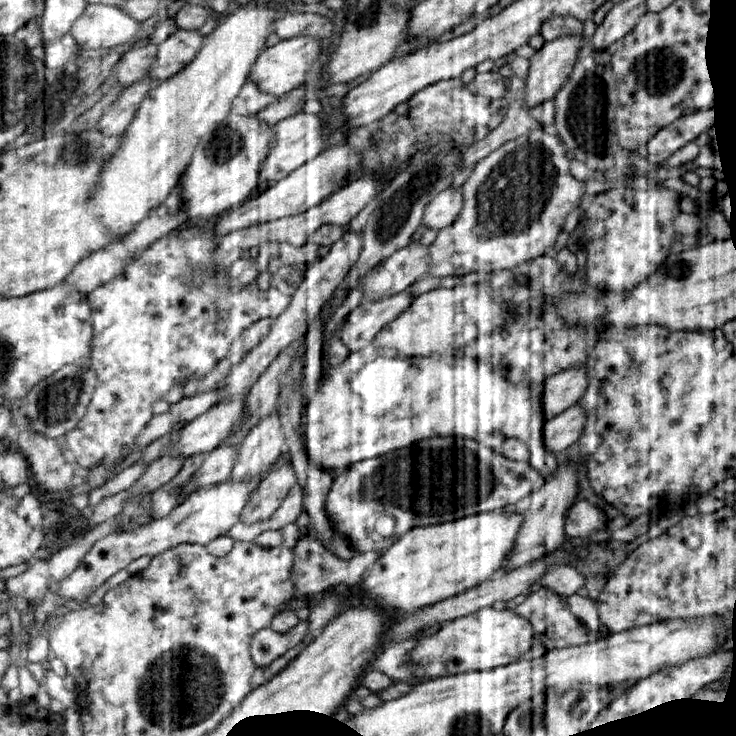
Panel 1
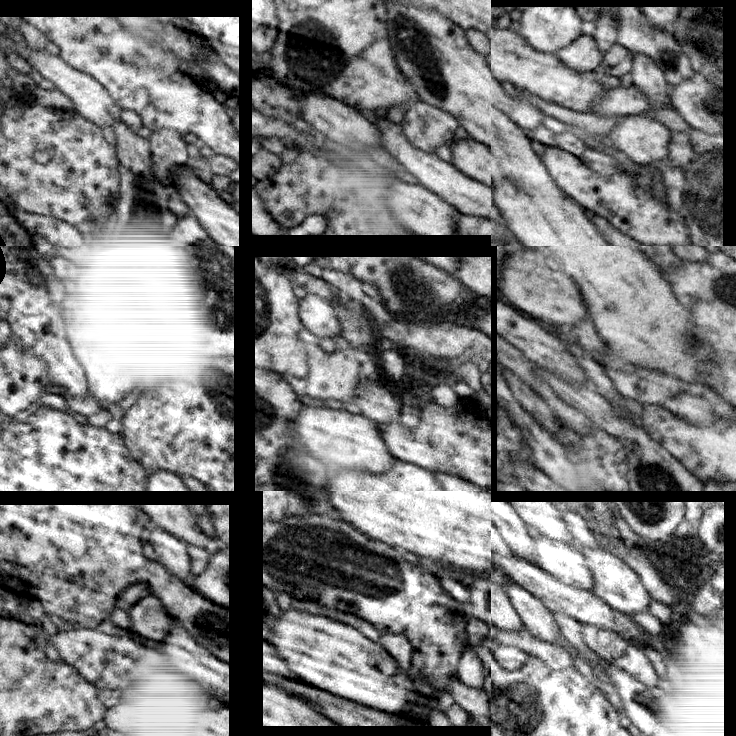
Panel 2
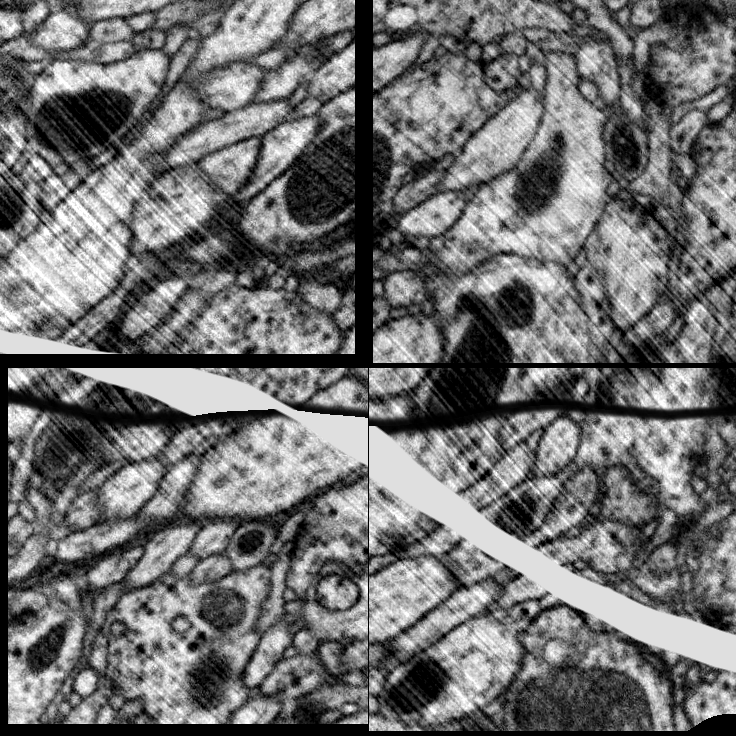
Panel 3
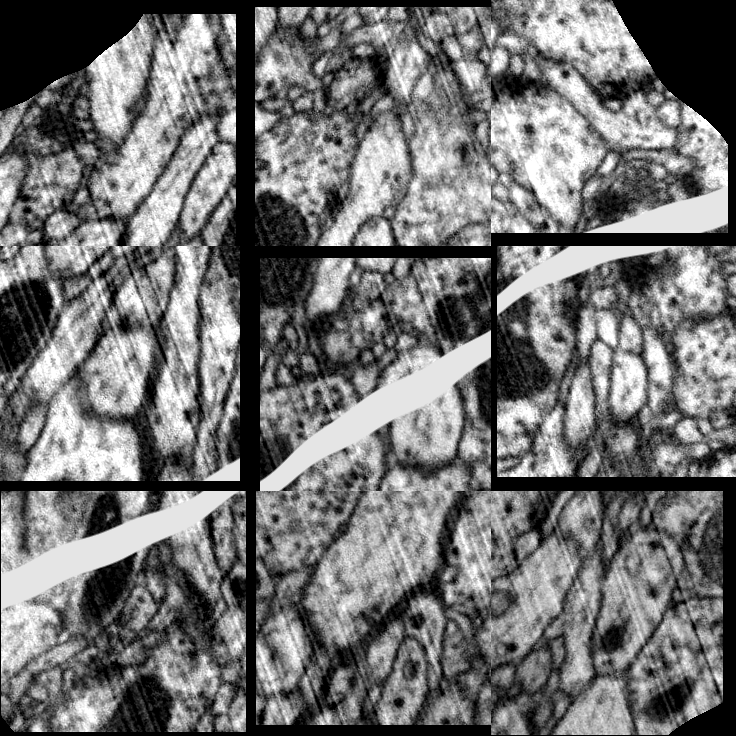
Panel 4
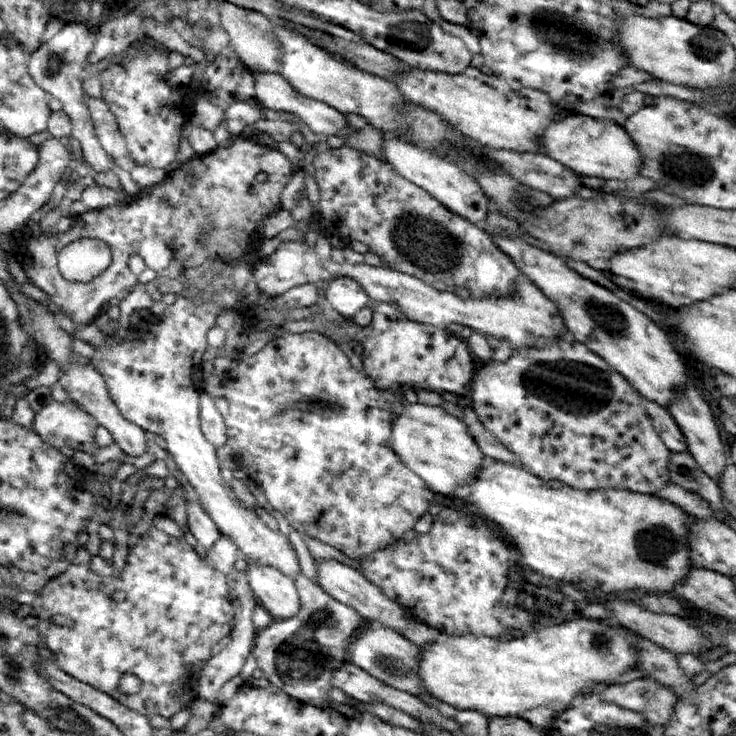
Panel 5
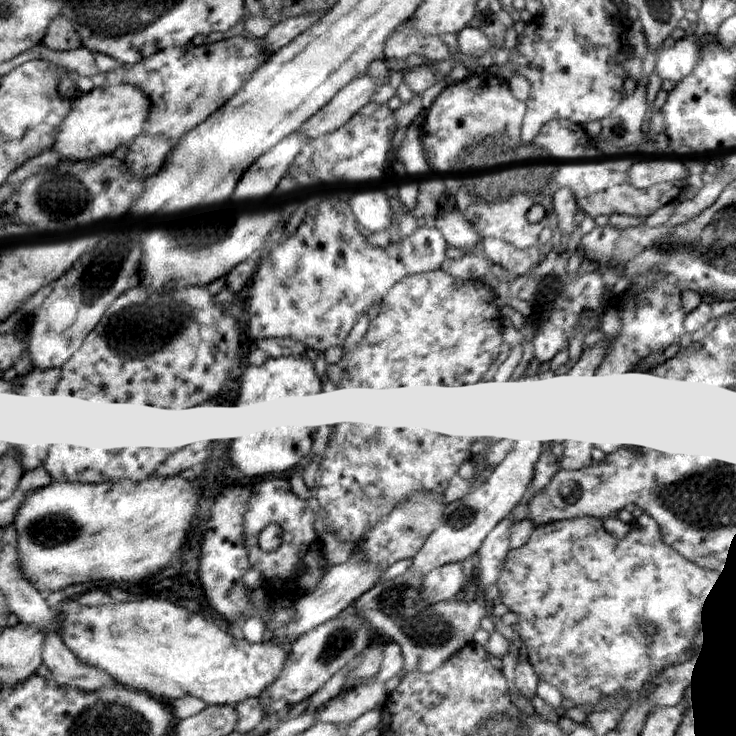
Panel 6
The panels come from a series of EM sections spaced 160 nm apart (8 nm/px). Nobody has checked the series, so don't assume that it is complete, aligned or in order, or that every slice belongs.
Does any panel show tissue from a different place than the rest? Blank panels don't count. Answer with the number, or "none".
none

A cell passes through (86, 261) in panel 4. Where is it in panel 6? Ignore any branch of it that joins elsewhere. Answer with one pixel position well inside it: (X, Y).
(103, 119)

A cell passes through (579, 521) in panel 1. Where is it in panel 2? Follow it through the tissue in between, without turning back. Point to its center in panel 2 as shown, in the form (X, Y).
(149, 620)

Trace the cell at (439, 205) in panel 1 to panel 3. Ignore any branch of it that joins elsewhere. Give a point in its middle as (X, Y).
(435, 217)

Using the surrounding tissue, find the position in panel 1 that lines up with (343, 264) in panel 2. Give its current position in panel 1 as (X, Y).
(399, 159)

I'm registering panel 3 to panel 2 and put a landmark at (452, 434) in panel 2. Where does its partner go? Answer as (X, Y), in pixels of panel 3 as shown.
(303, 329)

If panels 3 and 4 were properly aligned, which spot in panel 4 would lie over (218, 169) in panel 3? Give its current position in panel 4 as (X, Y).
(161, 275)

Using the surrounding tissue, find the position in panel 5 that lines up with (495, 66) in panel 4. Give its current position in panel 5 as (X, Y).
(136, 290)

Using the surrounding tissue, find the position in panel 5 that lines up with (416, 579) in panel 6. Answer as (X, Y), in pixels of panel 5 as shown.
(321, 607)

